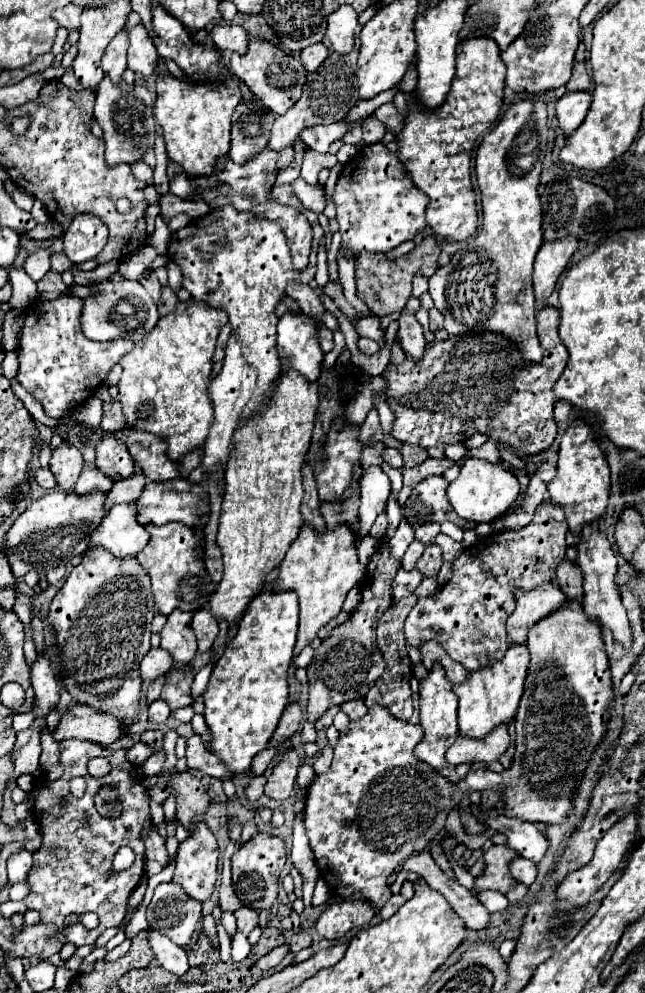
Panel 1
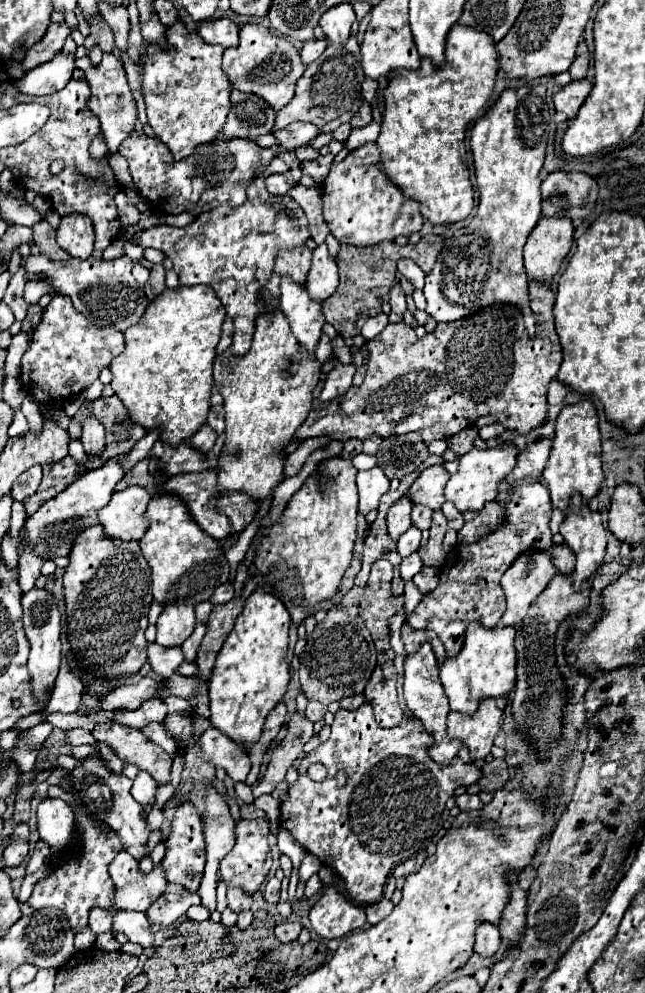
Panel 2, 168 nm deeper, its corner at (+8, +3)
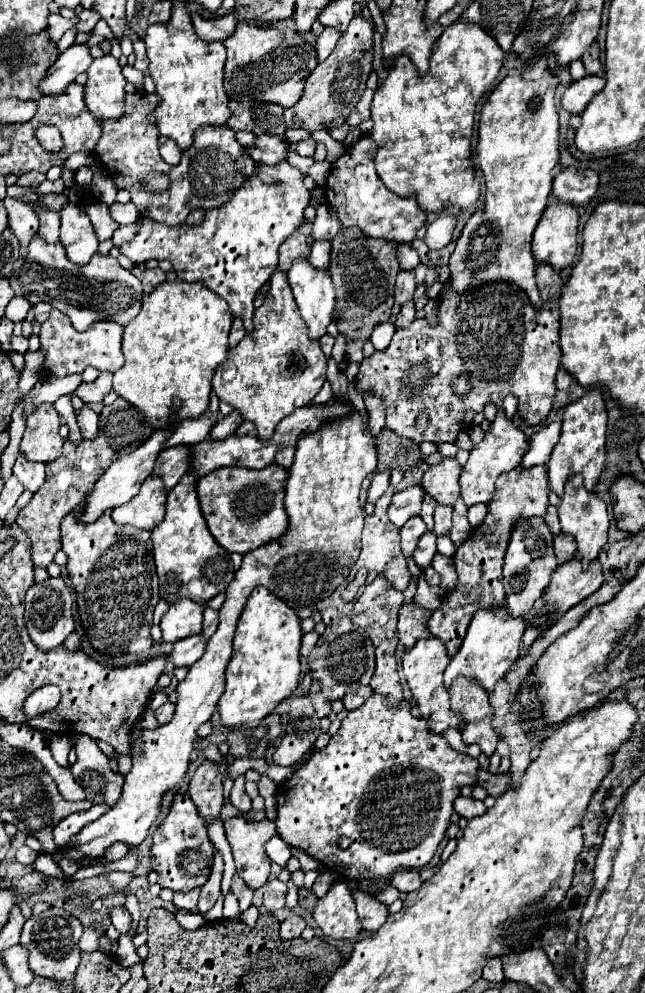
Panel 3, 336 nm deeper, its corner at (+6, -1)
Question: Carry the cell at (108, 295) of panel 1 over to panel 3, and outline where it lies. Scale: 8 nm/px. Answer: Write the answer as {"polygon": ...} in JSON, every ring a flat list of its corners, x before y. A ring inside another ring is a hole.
{"polygon":[[38,235,32,237,26,257,16,259,10,273,10,285,16,295,28,299,32,305,44,301,70,317,74,329,84,331,92,321,116,321,126,325,132,321,144,297,140,279,124,269,114,257,96,253,88,265,68,261,62,243,46,243]]}

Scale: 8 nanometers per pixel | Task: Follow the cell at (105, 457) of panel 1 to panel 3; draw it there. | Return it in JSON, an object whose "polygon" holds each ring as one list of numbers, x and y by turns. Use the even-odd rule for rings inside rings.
{"polygon":[[84,405,84,407,76,413,76,421,78,421,80,433,82,433,84,439,96,437,96,433,98,433,98,415,96,415,88,405]]}

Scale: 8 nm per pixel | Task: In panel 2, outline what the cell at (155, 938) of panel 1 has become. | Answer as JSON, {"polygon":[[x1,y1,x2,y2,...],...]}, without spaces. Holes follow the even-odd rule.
{"polygon":[[120,911,114,917,114,933,124,933,128,941,138,943,144,949,154,947,154,933,146,915,140,911]]}

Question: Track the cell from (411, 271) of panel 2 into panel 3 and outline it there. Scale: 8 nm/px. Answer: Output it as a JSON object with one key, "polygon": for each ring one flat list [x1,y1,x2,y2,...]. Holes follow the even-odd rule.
{"polygon":[[398,243,398,261,400,261,400,269,404,271,412,271,420,263,418,253,416,249,410,247,410,243]]}

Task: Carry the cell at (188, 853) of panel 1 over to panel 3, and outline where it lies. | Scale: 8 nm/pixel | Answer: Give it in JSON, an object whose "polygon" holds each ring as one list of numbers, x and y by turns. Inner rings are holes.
{"polygon":[[176,793,172,799,170,813,152,835,150,847,150,871,158,873,158,885,172,891,188,891,202,887,210,877,210,865,214,859,214,845,208,839,206,823,196,811,196,805,188,795]]}

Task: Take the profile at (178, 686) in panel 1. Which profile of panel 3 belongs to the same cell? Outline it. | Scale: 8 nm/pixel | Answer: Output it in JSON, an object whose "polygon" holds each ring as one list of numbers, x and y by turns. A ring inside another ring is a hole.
{"polygon":[[206,605,204,607,204,629,202,629,202,635,204,637,212,637,216,629,218,629,218,611]]}

